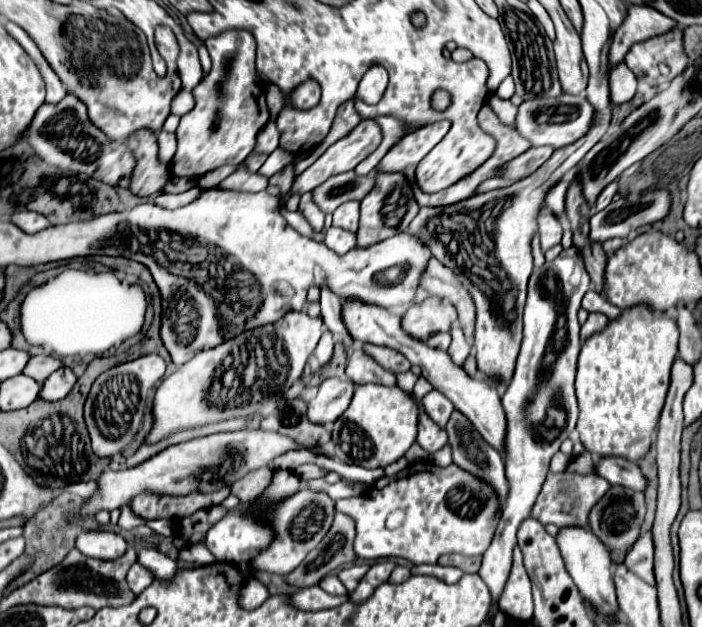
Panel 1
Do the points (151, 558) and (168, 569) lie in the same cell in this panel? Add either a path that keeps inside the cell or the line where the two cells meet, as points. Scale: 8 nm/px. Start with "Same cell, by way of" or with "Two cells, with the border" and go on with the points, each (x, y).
Same cell, by way of (160, 564)

